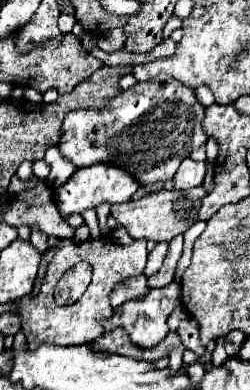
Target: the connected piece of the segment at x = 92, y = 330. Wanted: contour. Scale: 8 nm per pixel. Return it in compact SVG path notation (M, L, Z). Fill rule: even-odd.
M101 237L95 241L83 241L83 243L73 243L71 239L61 239L59 243L61 243L61 247L55 253L55 257L49 261L39 295L27 295L17 301L19 303L17 313L21 315L21 331L27 337L29 349L35 349L35 345L41 345L41 343L81 345L81 343L91 343L97 337L101 337L103 329L97 319L111 315L111 303L109 303L111 289L125 277L141 275L145 269L147 249L145 249L143 239L133 241L131 245L115 243L111 237ZM79 261L87 261L89 265L93 265L93 279L91 279L87 291L83 293L83 297L79 301L75 301L75 305L61 307L53 299L55 285L57 285L59 277Z

